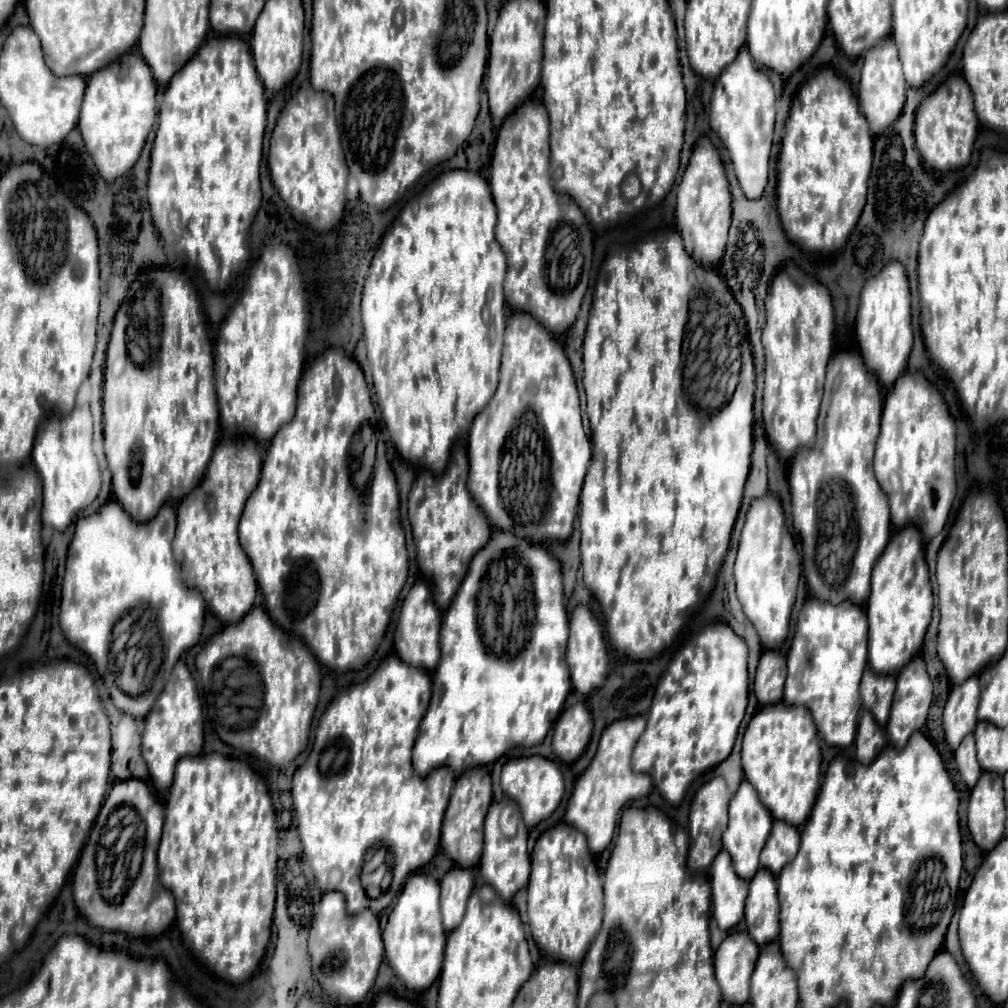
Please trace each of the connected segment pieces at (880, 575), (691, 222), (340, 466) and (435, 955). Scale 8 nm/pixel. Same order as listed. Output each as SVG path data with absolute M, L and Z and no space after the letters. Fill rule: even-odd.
M899 527L893 531L891 541L887 543L885 551L877 559L873 567L871 577L871 595L867 599L867 617L869 617L869 667L875 673L891 673L897 675L899 667L915 655L915 651L921 651L923 635L931 623L933 613L933 593L931 593L931 581L929 581L929 567L925 561L925 547L923 547L923 535L919 535L917 527Z
M701 137L691 153L689 165L683 173L677 191L675 215L689 255L703 265L715 267L723 257L723 247L727 243L727 229L731 219L731 193L721 155L707 137Z
M333 347L327 349L323 355L319 355L313 365L309 365L299 381L299 395L297 395L297 413L291 419L291 423L287 423L287 427L281 427L277 431L277 435L271 439L267 453L265 453L265 461L263 461L263 469L261 469L261 479L257 489L251 493L251 497L245 503L243 515L241 515L241 523L239 523L239 541L243 551L247 553L247 557L251 559L251 565L255 569L255 577L257 583L263 591L265 597L265 607L267 613L271 615L271 619L275 619L275 623L279 623L283 629L293 631L295 635L299 635L313 651L313 655L319 659L319 663L335 669L335 671L349 671L349 669L361 669L365 665L365 661L371 659L371 655L375 653L381 637L385 635L391 611L397 603L397 597L405 585L407 579L407 567L409 567L409 557L407 557L407 547L405 547L405 533L399 521L399 495L397 495L397 483L395 483L395 475L389 467L387 459L377 459L377 469L373 473L371 485L365 493L357 491L357 487L351 481L351 473L349 473L349 443L353 441L353 435L361 429L363 423L369 423L375 419L375 409L371 403L371 393L369 387L365 383L363 371L359 367L359 363L349 357L343 349Z
M413 875L407 879L397 905L389 915L389 923L383 931L385 957L393 967L395 975L413 991L425 991L441 973L445 929L441 923L439 907L439 883L431 875Z

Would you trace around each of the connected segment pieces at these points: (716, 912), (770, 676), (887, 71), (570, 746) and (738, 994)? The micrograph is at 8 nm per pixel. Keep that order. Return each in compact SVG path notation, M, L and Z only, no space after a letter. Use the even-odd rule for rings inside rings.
M721 849L711 863L709 881L713 891L713 919L721 931L727 931L735 927L743 917L749 883L735 875L733 859L725 849Z
M765 649L761 653L755 675L755 695L761 705L777 703L783 699L785 675L787 675L785 655L775 649Z
M889 35L865 53L865 63L863 63L859 91L857 91L863 115L867 117L873 135L883 133L887 127L891 127L891 123L895 123L895 119L899 117L905 105L905 91L907 91L907 83L901 71L901 61L897 57L897 47L893 37Z
M575 703L573 709L565 709L553 731L553 753L561 761L575 761L587 747L593 731L593 717L585 703Z
M737 931L721 941L715 951L715 975L725 1001L735 1005L749 1001L749 981L757 957L759 945L747 931Z

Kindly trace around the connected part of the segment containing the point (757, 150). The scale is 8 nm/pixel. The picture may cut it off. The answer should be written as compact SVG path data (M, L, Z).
M741 47L735 61L723 69L715 83L709 123L727 147L739 185L747 197L759 197L767 185L769 151L775 125L775 93L769 75L759 69L747 47Z

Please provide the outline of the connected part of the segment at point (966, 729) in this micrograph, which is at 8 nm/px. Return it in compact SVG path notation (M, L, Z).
M971 675L971 679L951 689L943 711L945 739L953 751L955 747L959 747L961 739L967 733L973 733L977 725L975 715L977 707L979 707L979 679L977 675Z

